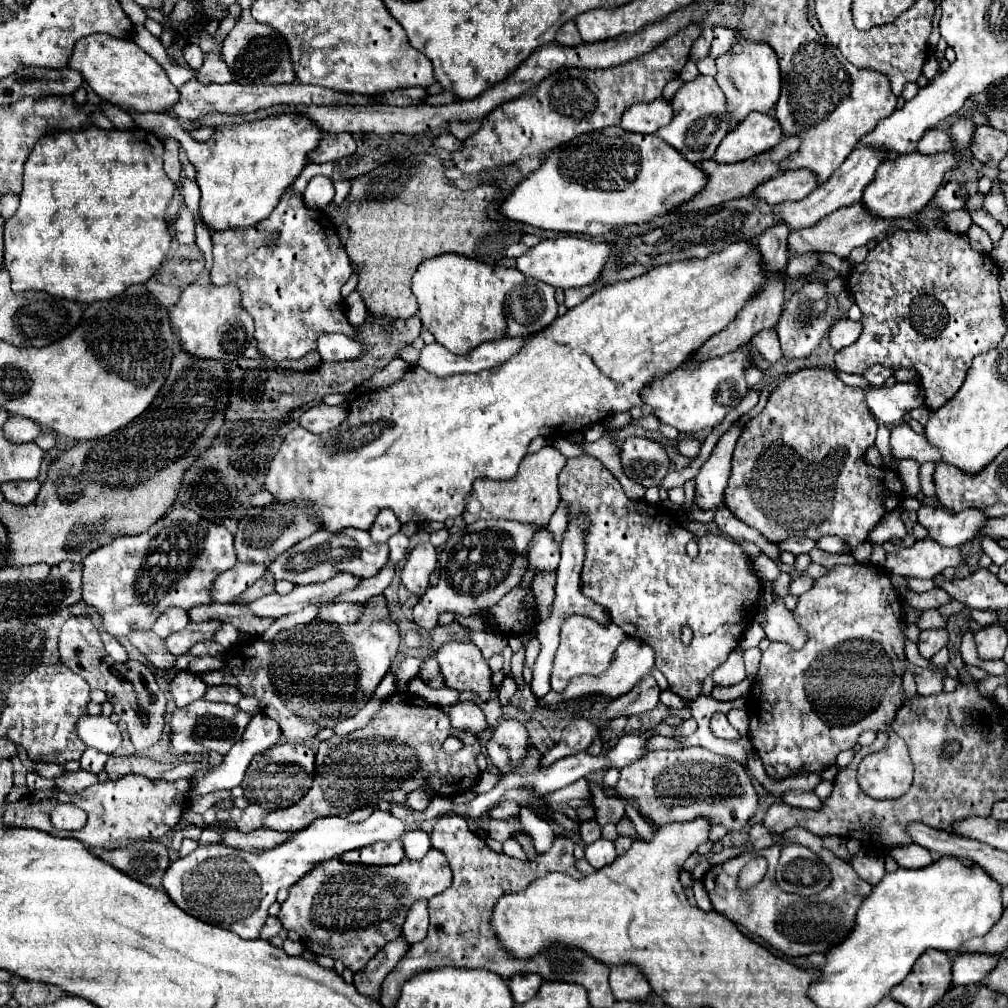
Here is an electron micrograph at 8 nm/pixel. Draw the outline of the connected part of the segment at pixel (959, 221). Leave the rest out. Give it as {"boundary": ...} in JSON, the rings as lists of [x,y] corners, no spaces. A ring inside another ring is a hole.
{"boundary":[[[955,210],[955,212],[949,212],[945,214],[945,224],[951,232],[957,232],[957,234],[965,234],[969,230],[969,226],[973,224],[971,222],[971,216],[967,210]]]}

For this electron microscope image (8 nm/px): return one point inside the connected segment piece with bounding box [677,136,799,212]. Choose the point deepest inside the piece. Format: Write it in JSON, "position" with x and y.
{"position":[724,181]}

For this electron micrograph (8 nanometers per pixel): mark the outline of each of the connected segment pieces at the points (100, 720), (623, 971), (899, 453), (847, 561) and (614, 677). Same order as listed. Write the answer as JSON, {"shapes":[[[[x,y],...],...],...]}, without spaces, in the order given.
{"shapes":[[[[85,716],[77,722],[77,732],[83,742],[105,754],[115,754],[121,746],[121,730],[107,716]]],[[[633,964],[611,966],[609,986],[615,1000],[647,1000],[651,994],[651,986],[645,974]]],[[[907,424],[895,426],[891,430],[891,458],[895,462],[901,462],[905,458],[913,458],[917,462],[939,462],[939,454],[935,454],[935,448],[923,438],[923,434],[915,434]]],[[[811,550],[811,560],[817,562],[817,564],[823,564],[823,566],[837,566],[837,565],[852,565],[855,564],[855,558],[851,556],[851,553],[847,554],[831,554],[831,552],[825,552],[825,550]]],[[[625,638],[615,654],[613,654],[613,660],[611,660],[611,666],[599,674],[599,676],[591,676],[591,674],[581,674],[577,678],[571,678],[569,686],[565,688],[565,692],[556,693],[551,690],[545,697],[537,701],[537,707],[544,707],[551,704],[557,704],[559,702],[573,700],[573,698],[581,698],[581,696],[591,696],[591,694],[607,694],[611,698],[619,698],[623,694],[627,694],[643,676],[651,674],[651,668],[655,666],[655,660],[653,660],[653,650],[645,644],[645,642],[639,642],[637,638]]]]}

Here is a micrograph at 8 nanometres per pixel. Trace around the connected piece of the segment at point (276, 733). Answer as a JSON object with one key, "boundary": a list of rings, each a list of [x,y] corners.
{"boundary":[[[257,712],[257,714],[251,718],[249,726],[247,726],[247,730],[245,730],[245,734],[243,734],[243,738],[223,756],[223,762],[221,762],[217,768],[209,770],[205,776],[191,778],[191,780],[189,780],[189,790],[195,792],[195,794],[209,794],[209,792],[217,792],[217,790],[233,790],[233,788],[237,788],[237,786],[241,784],[243,774],[245,774],[249,762],[253,760],[253,756],[259,754],[259,752],[263,752],[263,750],[269,750],[271,746],[275,746],[277,742],[281,742],[281,738],[283,738],[283,734],[281,734],[279,724],[277,724],[273,718],[269,718],[267,714]]]}

